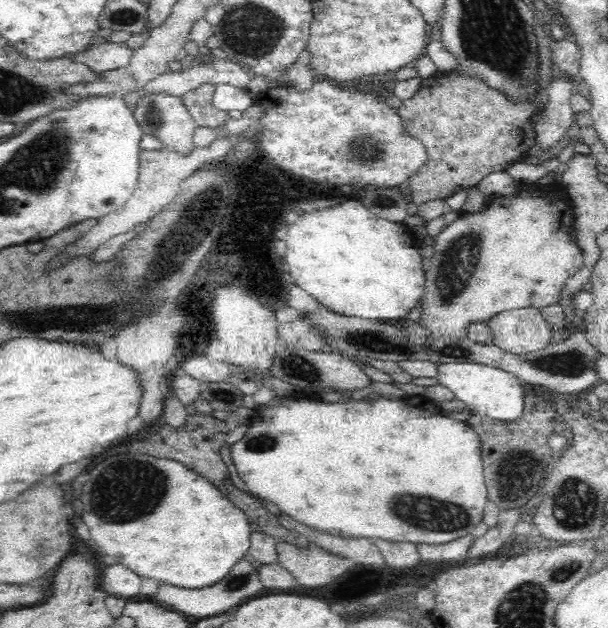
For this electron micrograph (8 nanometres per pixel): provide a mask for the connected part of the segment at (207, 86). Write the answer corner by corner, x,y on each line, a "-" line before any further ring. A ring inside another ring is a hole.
205,83
201,86
191,89
189,92
180,98
181,102
195,121
196,128
219,128
223,126
229,116
227,111
215,108
213,95
214,95
215,85
211,83

